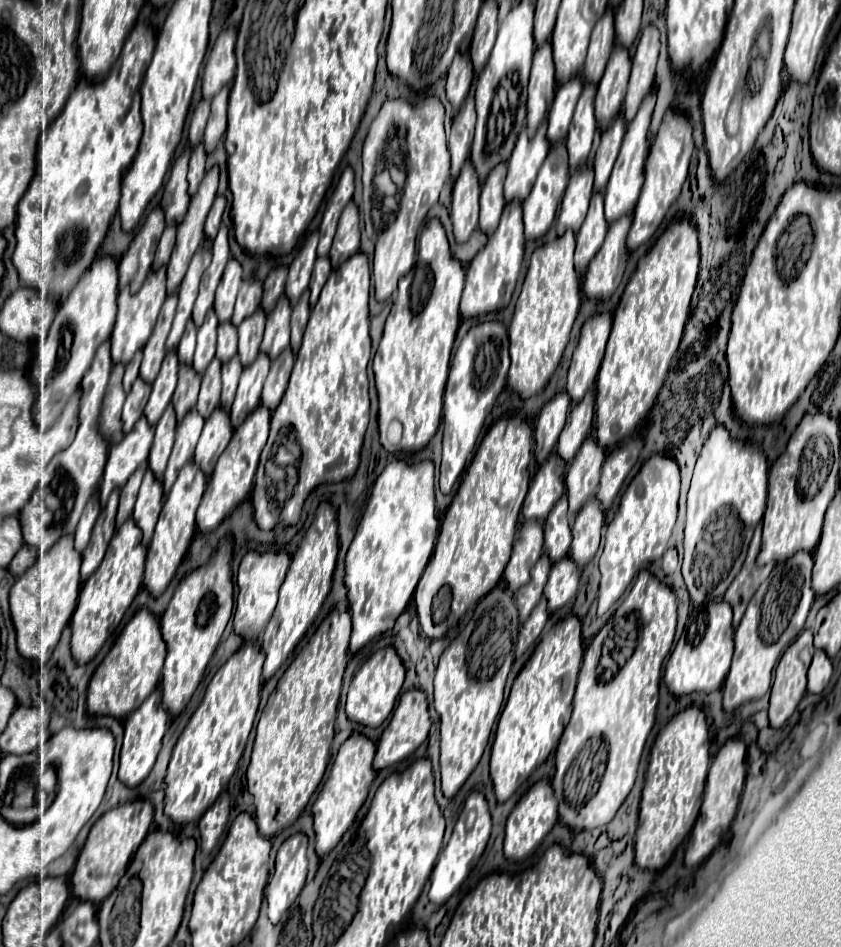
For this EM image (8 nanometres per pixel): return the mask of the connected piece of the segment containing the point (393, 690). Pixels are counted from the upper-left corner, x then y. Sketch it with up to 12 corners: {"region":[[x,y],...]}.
{"region":[[376,651],[352,679],[348,719],[380,727],[392,713],[404,665]]}

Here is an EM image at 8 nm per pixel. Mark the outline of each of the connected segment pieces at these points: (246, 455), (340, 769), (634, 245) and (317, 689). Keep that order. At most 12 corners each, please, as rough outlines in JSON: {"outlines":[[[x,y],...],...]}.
{"outlines":[[[260,405],[234,431],[198,507],[214,531],[254,487],[268,439]],[[344,741],[314,805],[318,857],[354,823],[376,745]],[[668,111],[644,169],[628,251],[650,241],[678,199],[692,121]],[[334,609],[258,721],[258,831],[300,817],[330,761],[350,613]]]}

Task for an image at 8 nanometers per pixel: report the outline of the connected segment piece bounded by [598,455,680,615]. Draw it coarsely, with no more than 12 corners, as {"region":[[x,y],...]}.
{"region":[[652,455],[622,495],[600,557],[598,615],[664,555],[676,461]]}

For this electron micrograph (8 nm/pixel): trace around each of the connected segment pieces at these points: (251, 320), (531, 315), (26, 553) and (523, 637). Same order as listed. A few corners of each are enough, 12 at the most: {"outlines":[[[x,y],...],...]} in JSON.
{"outlines":[[[258,309],[238,327],[244,367],[260,353],[266,313]],[[574,233],[532,253],[506,383],[548,385],[580,309]],[[28,545],[16,553],[8,571],[20,577],[36,561]],[[542,599],[516,643],[516,657],[534,645],[548,621],[546,601]]]}

